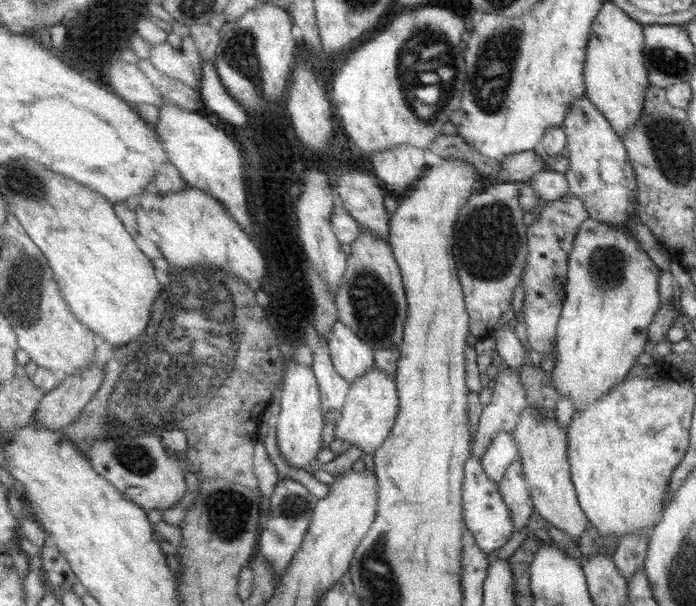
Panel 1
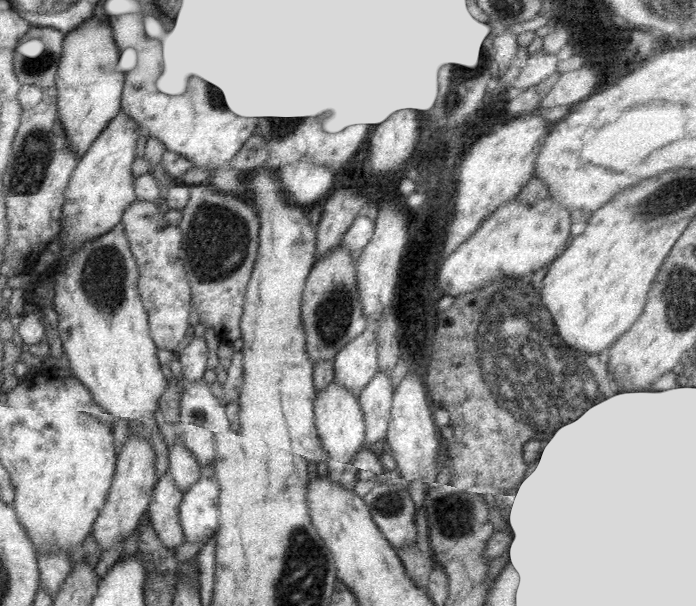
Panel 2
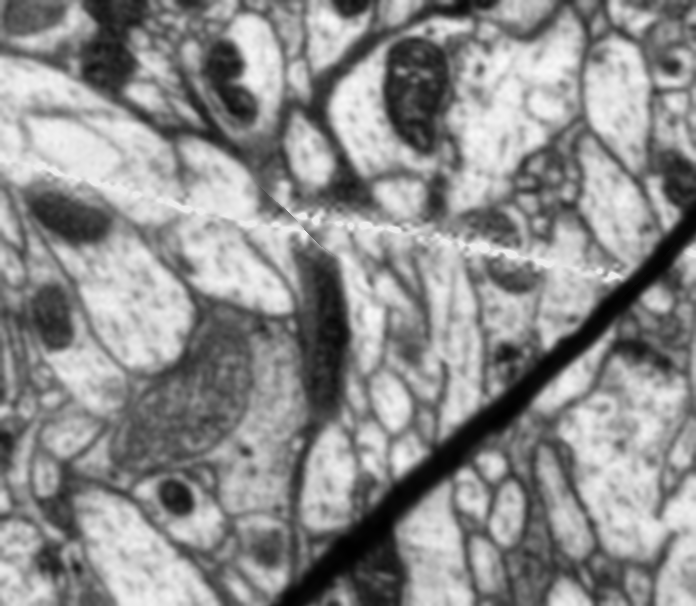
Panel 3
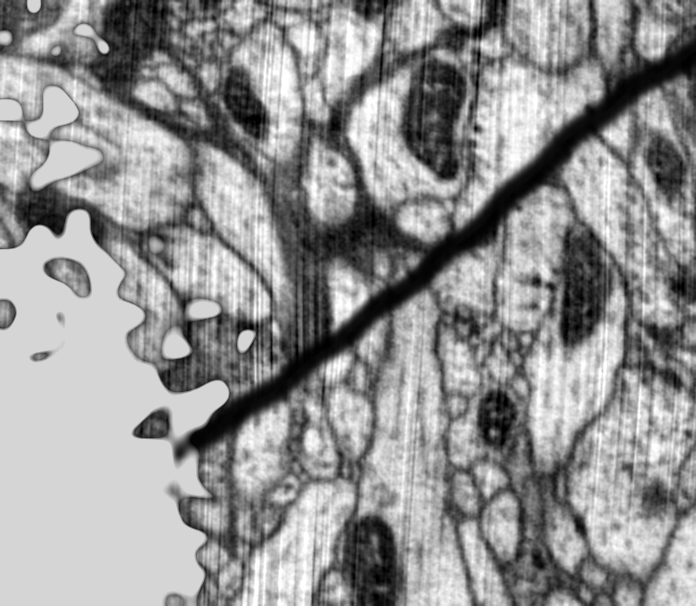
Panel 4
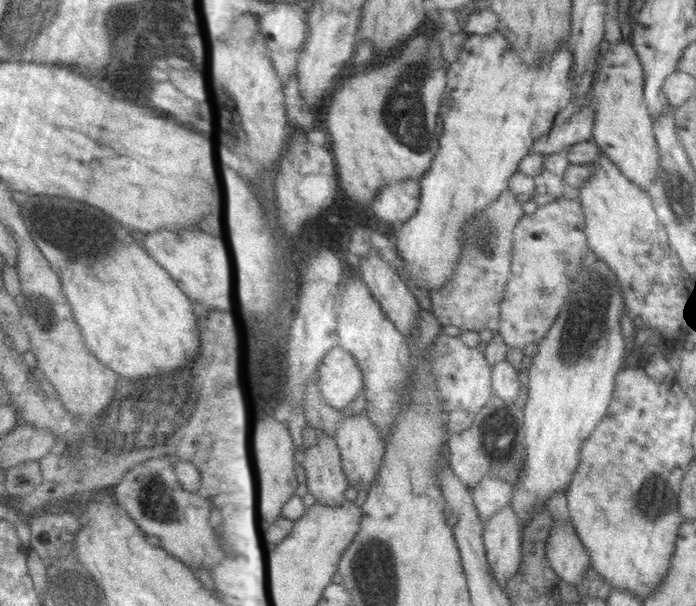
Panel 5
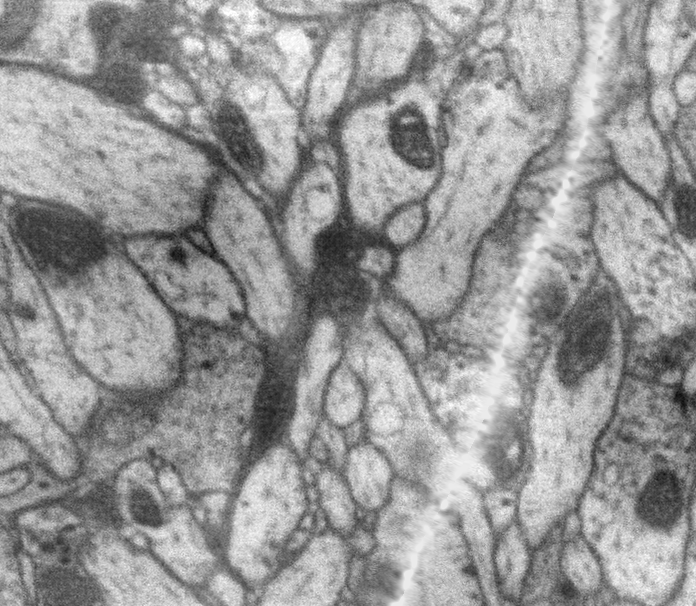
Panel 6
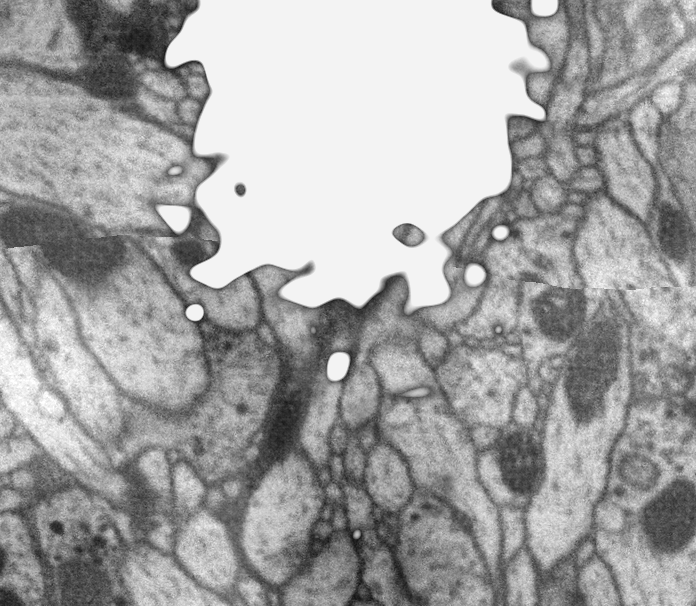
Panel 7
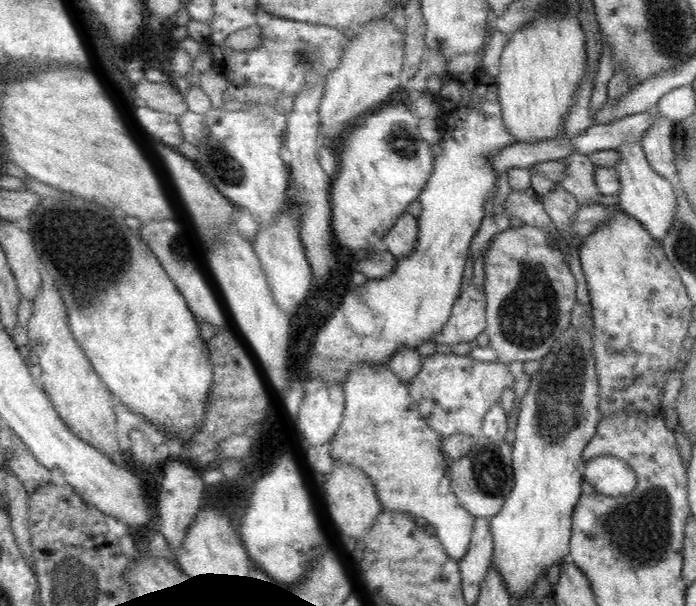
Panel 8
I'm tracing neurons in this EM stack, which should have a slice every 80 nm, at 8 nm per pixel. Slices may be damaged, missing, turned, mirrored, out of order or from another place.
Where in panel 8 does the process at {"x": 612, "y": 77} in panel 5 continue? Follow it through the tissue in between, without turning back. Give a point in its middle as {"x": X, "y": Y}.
{"x": 651, "y": 200}

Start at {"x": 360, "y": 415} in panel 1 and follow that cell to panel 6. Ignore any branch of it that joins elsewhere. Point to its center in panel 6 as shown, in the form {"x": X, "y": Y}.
{"x": 370, "y": 475}

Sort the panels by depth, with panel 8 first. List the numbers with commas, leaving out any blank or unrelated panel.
8, 7, 6, 5, 4, 3, 2, 1

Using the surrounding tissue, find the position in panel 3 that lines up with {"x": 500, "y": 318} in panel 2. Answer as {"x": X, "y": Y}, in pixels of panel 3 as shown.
{"x": 235, "y": 335}

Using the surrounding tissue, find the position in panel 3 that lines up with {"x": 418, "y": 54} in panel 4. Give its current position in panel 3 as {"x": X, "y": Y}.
{"x": 398, "y": 40}

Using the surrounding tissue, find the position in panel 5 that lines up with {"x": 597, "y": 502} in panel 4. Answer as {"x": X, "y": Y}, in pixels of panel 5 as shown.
{"x": 596, "y": 503}

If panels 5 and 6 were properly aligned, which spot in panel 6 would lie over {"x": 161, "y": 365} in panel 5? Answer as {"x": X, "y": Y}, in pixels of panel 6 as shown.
{"x": 142, "y": 366}

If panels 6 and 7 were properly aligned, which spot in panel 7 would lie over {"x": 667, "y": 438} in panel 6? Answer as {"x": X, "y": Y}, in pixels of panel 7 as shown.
{"x": 682, "y": 445}

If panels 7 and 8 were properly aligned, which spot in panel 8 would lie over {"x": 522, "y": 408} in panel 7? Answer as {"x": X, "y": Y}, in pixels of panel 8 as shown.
{"x": 494, "y": 413}

